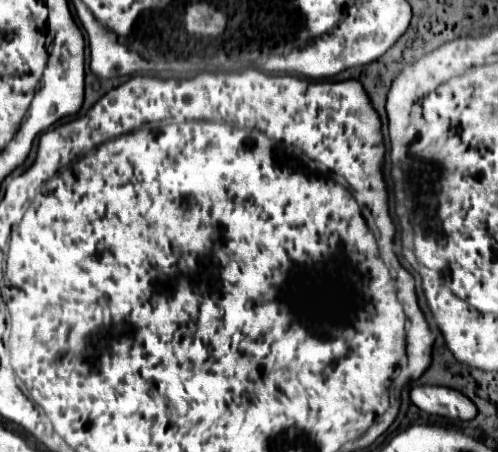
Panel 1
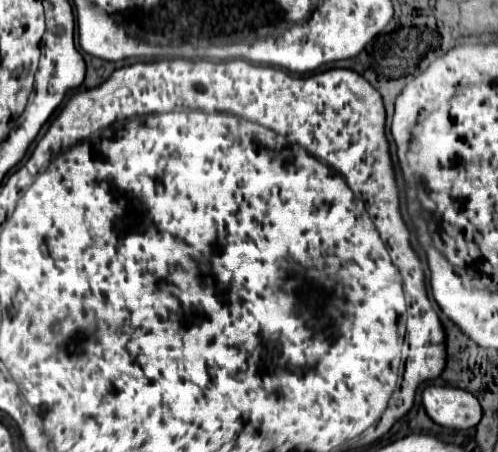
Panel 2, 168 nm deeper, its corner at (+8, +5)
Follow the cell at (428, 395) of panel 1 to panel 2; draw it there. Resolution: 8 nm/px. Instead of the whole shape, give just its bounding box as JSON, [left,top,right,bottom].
[422,387,482,429]

